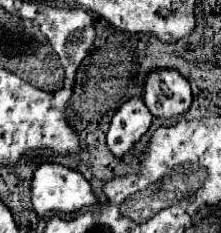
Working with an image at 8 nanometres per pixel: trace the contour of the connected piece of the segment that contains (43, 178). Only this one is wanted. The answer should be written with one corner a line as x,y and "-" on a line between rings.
41,163
31,181
31,203
37,215
75,213
83,205
93,205
95,195
85,177
71,167

